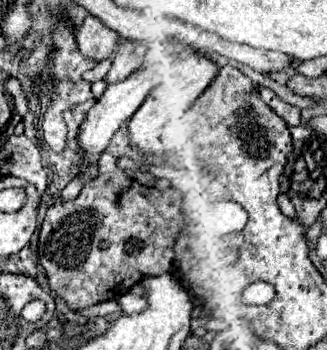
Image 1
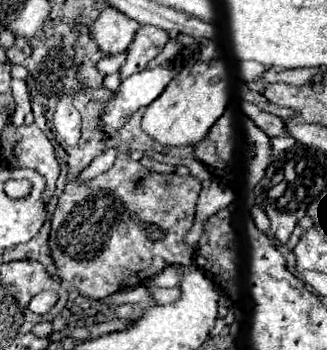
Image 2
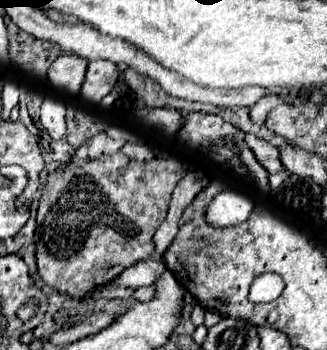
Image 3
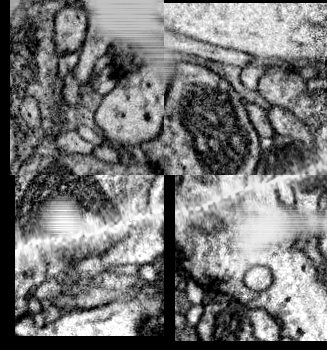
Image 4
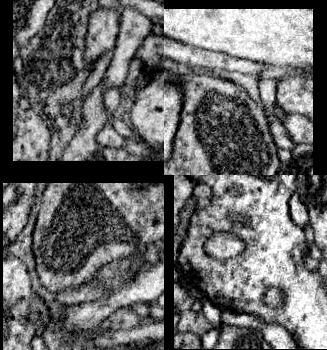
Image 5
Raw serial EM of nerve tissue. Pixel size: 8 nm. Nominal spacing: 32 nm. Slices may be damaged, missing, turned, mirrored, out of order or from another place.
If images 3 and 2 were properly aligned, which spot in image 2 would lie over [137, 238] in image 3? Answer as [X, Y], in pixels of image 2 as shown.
[164, 239]

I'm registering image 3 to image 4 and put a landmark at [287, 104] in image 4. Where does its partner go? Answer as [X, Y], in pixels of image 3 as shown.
[298, 135]

